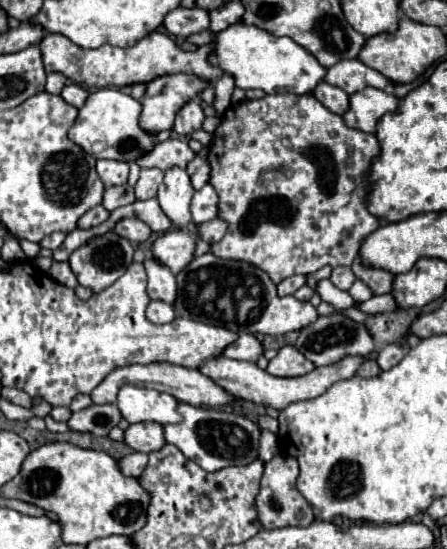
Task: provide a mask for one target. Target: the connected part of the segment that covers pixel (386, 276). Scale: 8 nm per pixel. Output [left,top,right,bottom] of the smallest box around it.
[352,257,394,295]

